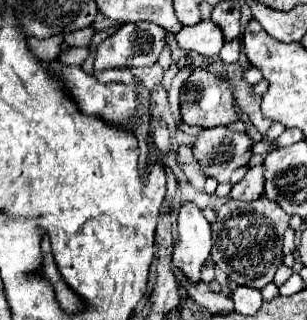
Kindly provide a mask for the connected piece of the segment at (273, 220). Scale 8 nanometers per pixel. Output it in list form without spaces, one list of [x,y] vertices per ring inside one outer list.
[[[261,196],[255,202],[229,200],[221,206],[213,222],[213,250],[211,260],[219,266],[237,286],[263,288],[273,280],[275,270],[283,262],[283,232],[289,226],[287,216],[277,202]]]

